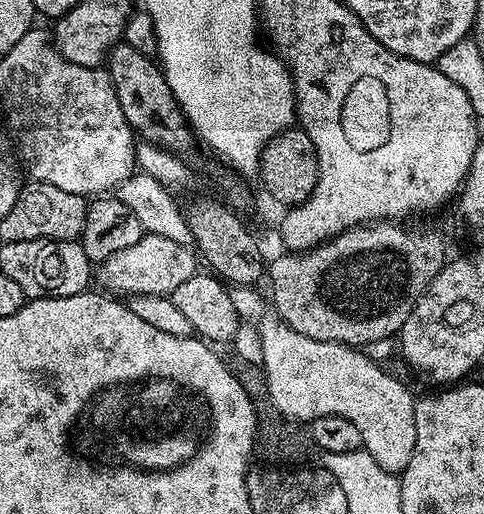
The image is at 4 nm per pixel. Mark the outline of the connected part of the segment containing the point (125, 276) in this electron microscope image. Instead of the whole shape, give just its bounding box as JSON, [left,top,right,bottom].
[97,233,197,296]

